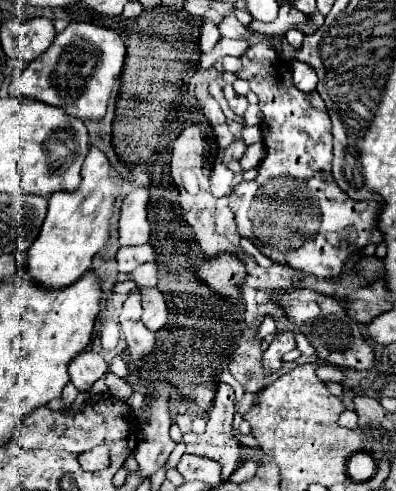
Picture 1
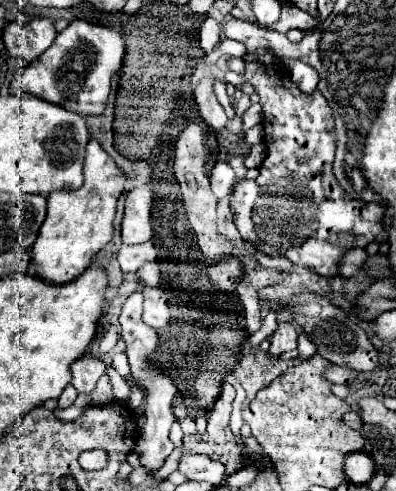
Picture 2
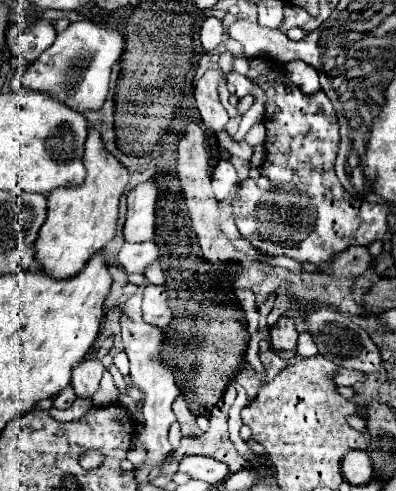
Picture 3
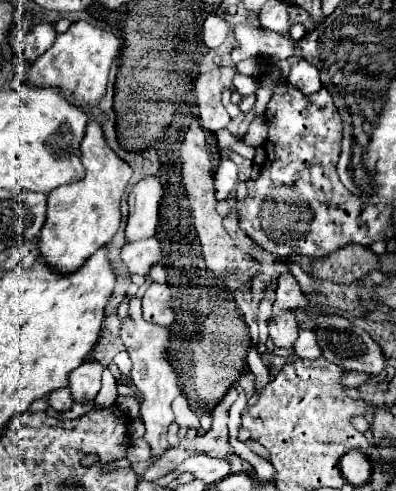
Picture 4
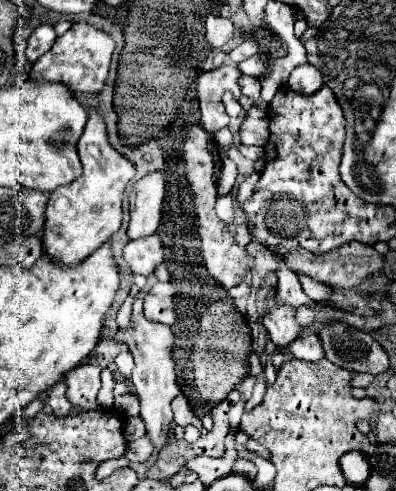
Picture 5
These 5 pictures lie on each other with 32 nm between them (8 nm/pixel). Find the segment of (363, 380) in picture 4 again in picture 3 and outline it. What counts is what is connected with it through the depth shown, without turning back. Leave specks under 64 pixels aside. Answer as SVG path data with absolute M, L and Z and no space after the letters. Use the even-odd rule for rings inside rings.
M339 367L338 372L334 375L334 383L338 386L351 387L356 382L363 379L363 374L356 370L348 370Z

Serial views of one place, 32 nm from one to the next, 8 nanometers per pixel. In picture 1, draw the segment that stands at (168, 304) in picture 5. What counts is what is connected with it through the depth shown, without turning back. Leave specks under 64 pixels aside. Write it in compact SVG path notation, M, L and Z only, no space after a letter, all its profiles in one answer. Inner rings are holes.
M142 288L142 322L153 332L158 332L167 324L169 311L166 298L158 288Z

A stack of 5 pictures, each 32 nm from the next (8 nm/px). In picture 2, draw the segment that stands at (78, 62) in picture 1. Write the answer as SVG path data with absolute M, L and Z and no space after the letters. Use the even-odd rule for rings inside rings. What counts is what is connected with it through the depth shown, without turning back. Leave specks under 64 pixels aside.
M74 20L56 36L54 44L42 52L36 62L26 66L20 78L14 80L12 92L36 94L78 114L100 114L110 94L112 74L120 68L122 56L124 40L116 30L96 26L86 20Z

